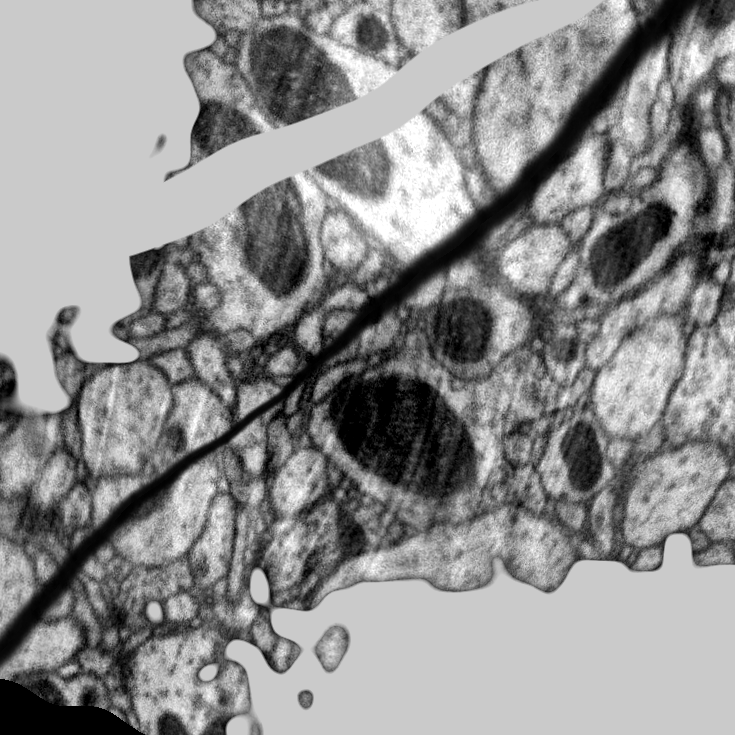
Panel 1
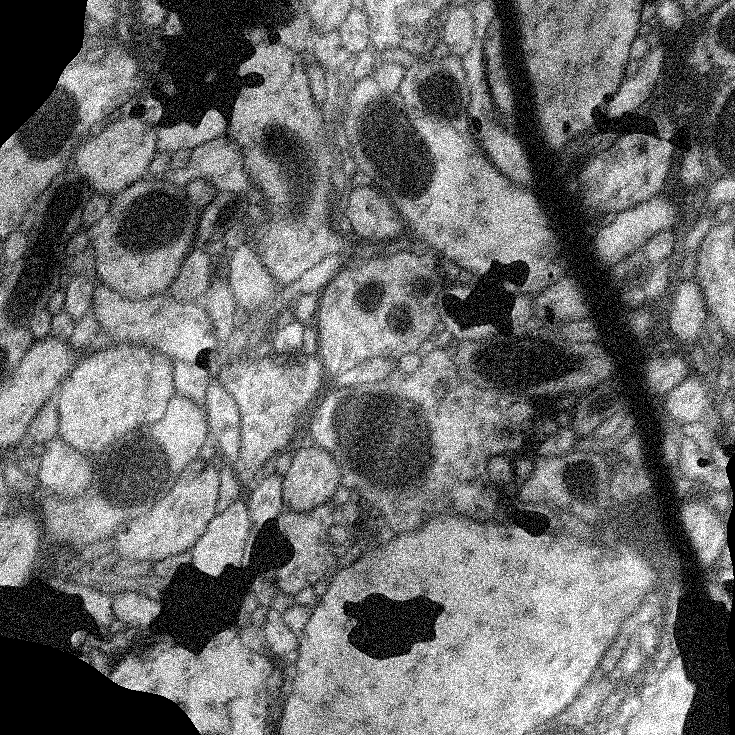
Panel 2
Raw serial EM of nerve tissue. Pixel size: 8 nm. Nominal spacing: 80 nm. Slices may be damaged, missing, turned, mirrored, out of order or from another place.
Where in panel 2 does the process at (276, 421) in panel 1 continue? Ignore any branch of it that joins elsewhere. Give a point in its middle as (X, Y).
(265, 503)

